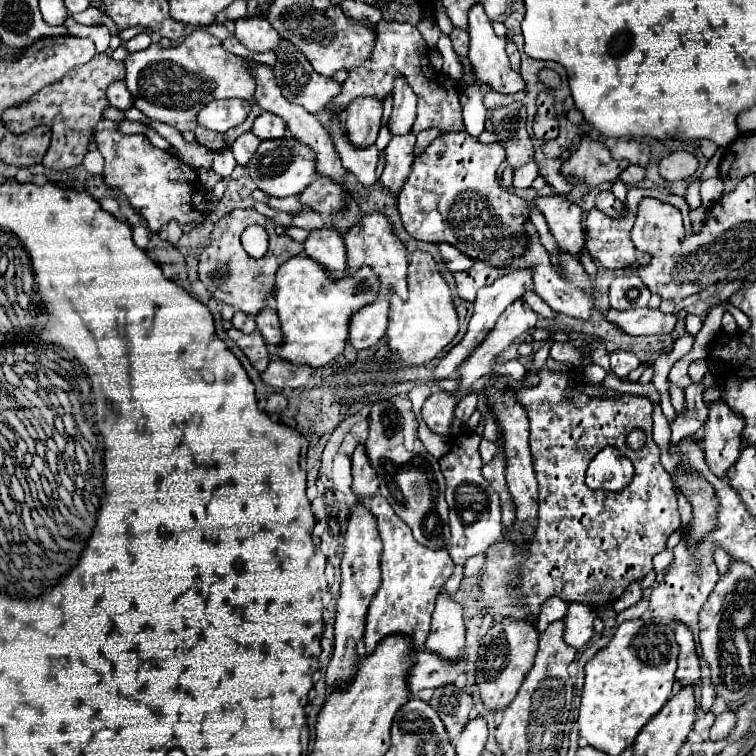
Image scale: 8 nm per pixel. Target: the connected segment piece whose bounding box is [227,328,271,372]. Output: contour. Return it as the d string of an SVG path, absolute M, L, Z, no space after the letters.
M231 328L231 330L227 330L227 336L243 350L243 354L249 358L249 362L253 364L253 368L257 372L263 372L269 366L269 362L271 362L269 346L259 332L243 334L237 328Z

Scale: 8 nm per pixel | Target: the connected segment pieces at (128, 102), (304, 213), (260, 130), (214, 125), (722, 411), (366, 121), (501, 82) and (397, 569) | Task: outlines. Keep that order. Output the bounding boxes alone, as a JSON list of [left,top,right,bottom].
[[107,80,133,110],[293,208,325,230],[251,112,285,140],[197,98,251,132],[703,400,743,476],[345,96,383,148],[467,4,523,92],[365,494,453,652]]

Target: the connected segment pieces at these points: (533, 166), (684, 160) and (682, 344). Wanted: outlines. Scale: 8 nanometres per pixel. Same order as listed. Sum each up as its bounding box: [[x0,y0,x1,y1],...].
[[513,160,539,188],[659,152,697,180],[665,334,693,368]]

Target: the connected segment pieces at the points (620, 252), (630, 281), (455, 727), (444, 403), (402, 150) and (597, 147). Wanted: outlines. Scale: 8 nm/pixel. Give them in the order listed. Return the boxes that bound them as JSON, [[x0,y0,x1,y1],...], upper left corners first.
[[585,188,651,268],[609,274,651,310],[429,684,473,740],[423,390,459,436],[379,136,415,196],[561,138,627,202]]

